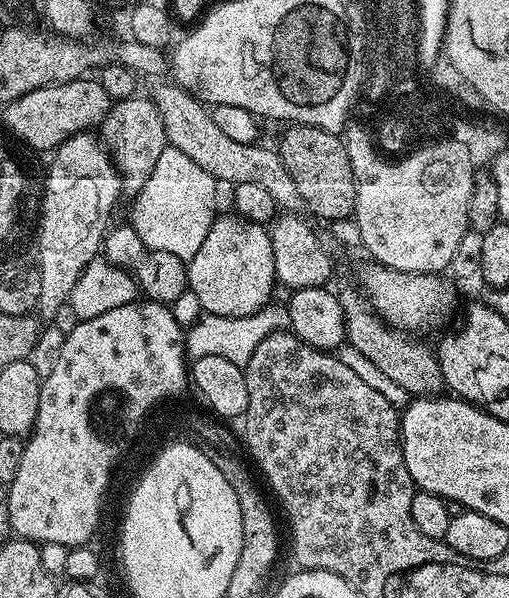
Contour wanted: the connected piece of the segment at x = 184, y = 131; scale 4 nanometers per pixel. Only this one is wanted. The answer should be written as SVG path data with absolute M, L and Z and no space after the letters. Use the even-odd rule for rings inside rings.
M168 81L164 87L157 88L155 95L153 94L153 102L159 111L159 119L163 122L168 144L181 149L181 153L197 161L197 165L201 165L201 169L205 169L205 173L212 175L220 184L234 185L254 181L264 187L265 193L269 193L269 197L273 197L273 201L284 212L295 213L304 206L293 177L282 163L278 150L271 148L270 151L267 147L259 147L258 142L233 141L233 137L227 136L214 123L210 110L174 82Z

